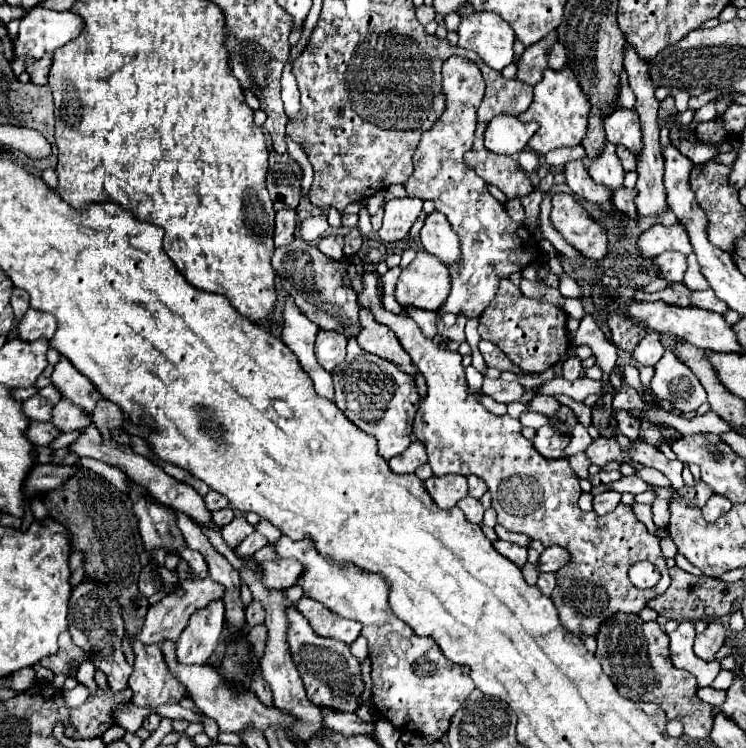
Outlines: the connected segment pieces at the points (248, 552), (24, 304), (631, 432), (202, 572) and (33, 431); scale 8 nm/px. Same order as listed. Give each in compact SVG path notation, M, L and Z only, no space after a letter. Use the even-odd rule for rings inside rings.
M254 530L238 548L234 548L234 554L240 556L240 558L248 558L248 556L252 556L256 550L260 550L266 544L268 544L268 540Z
M14 288L14 292L12 292L12 308L14 308L16 320L20 322L22 316L26 314L26 310L28 310L28 292L26 290Z
M618 410L616 414L616 422L618 422L618 428L620 432L630 438L630 440L636 440L638 438L638 428L640 428L640 420L634 418L628 410Z
M186 548L180 556L188 562L192 578L206 578L208 576L208 568L206 568L206 562L204 562L204 558L202 558L200 552L196 552L192 548Z
M30 422L30 426L26 428L24 434L32 444L48 446L52 442L52 438L56 438L60 434L60 430L50 422Z

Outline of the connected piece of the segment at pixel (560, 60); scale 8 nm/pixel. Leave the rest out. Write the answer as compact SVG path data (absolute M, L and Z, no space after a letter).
M554 44L554 46L552 46L552 52L550 52L550 62L548 62L548 66L550 66L552 70L562 70L562 68L566 66L566 54L564 54L564 48L562 48L562 44Z

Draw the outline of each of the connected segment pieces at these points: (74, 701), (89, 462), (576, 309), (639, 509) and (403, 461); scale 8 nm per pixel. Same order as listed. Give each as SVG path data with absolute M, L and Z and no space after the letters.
M76 686L74 690L64 690L62 696L64 696L64 704L68 708L76 708L88 698L88 690L86 690L86 686Z
M87 457L80 458L80 465L98 473L98 475L105 478L110 484L116 486L117 490L126 494L130 491L127 477L118 468Z
M566 300L564 304L564 312L570 316L570 318L576 318L576 320L582 320L586 314L584 314L584 308L578 300Z
M634 502L634 504L632 504L632 510L634 510L636 518L638 518L652 534L658 532L658 526L656 526L654 520L652 520L652 508L650 508L648 504L638 504L638 502Z
M416 440L406 448L406 452L402 452L402 456L394 456L394 460L390 460L388 464L394 472L406 474L406 472L414 472L418 466L426 464L426 460L428 460L426 446L420 440Z

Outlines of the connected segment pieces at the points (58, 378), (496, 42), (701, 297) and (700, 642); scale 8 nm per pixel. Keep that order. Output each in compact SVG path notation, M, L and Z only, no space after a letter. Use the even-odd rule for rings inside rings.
M60 358L60 362L54 366L54 374L50 376L52 384L56 386L56 390L60 392L62 398L70 400L74 406L82 408L82 412L86 416L92 416L92 410L98 404L98 390L94 388L94 384L90 384L90 380L86 380L86 376L82 376L68 358Z
M494 12L462 16L458 36L458 46L474 50L494 70L502 70L514 58L514 30Z
M710 288L708 290L692 290L690 300L692 300L694 306L706 308L706 310L712 310L712 312L718 312L718 314L724 314L728 310L726 304L722 304L722 300L718 300L714 296L714 292L710 292Z
M710 622L708 628L706 628L702 634L696 636L694 652L696 652L700 658L710 660L708 656L716 656L716 652L722 648L724 636L726 636L726 628L724 628L720 622Z

